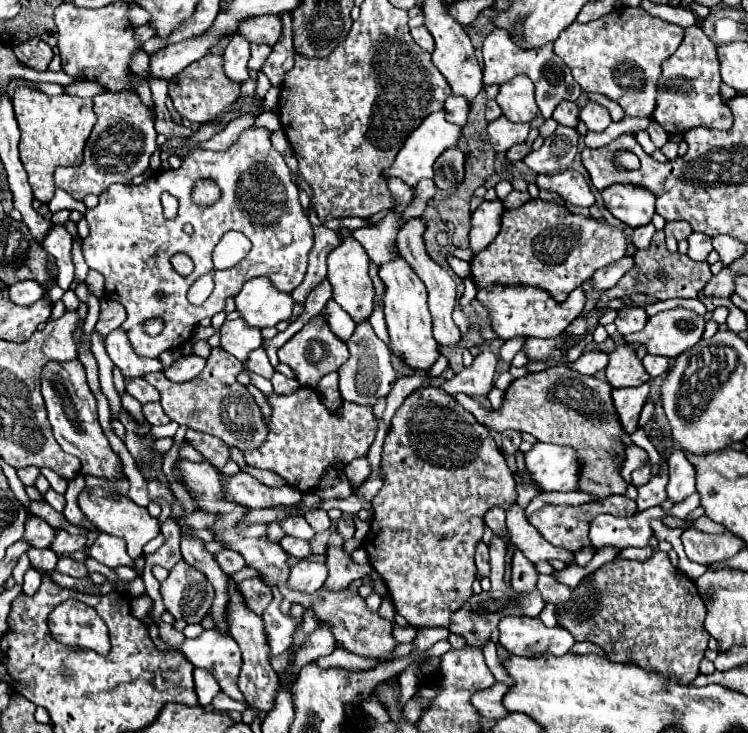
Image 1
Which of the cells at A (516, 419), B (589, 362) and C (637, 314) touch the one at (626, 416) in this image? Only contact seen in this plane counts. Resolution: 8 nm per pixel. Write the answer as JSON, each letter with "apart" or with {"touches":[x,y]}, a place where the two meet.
{"A":{"touches":[617,411]},"B":"apart","C":"apart"}

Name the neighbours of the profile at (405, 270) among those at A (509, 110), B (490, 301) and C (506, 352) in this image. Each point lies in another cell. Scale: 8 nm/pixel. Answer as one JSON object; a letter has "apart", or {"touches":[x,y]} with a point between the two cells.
{"A":"apart","B":"apart","C":"apart"}

